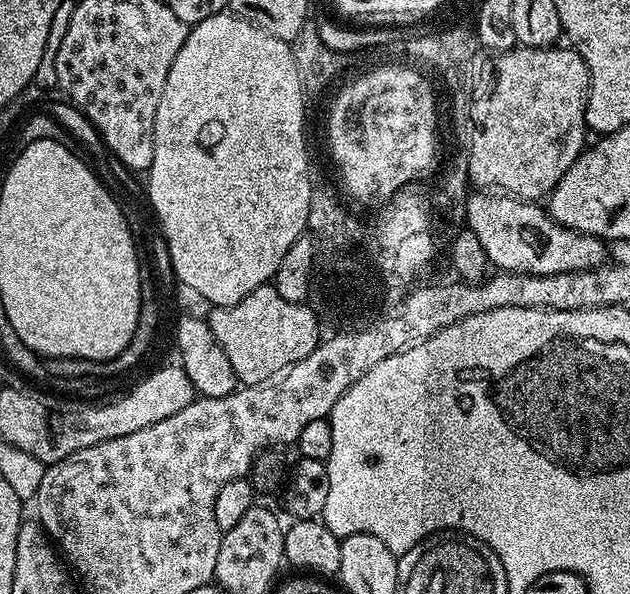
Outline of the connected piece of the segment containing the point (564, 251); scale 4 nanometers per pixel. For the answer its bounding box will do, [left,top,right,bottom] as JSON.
[465,189,608,275]

